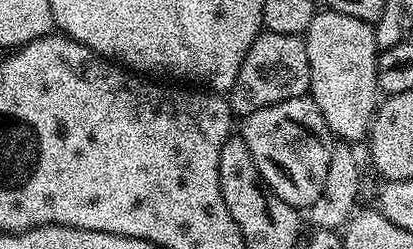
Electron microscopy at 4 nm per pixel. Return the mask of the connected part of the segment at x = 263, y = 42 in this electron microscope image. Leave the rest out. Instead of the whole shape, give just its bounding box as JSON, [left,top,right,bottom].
[228,31,310,117]

